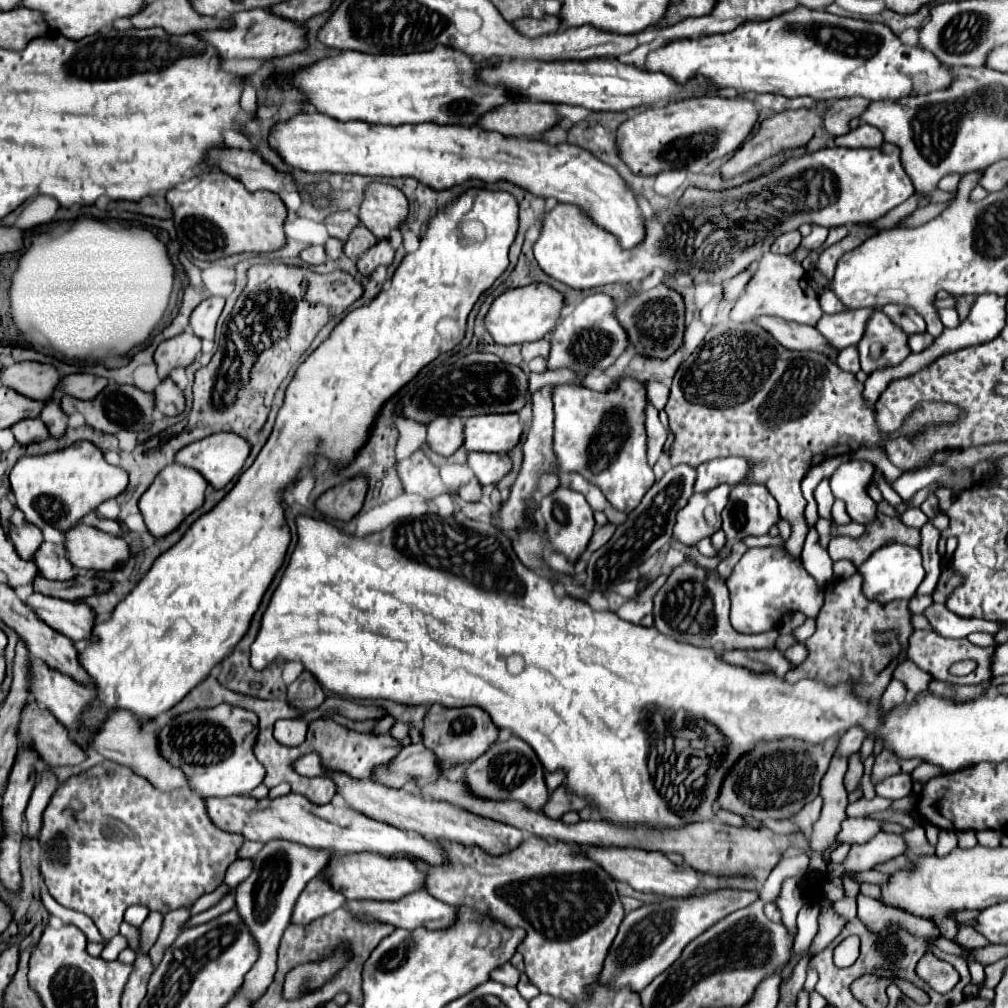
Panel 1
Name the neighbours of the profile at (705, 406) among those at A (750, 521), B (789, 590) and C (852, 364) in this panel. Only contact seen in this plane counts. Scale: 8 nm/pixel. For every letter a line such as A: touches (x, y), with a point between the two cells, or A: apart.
A: touches (769, 492)
B: touches (789, 553)
C: touches (841, 367)

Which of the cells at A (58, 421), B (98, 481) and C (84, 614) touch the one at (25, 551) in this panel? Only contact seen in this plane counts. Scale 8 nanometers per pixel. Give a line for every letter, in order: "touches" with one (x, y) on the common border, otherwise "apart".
A: apart
B: touches (34, 524)
C: apart

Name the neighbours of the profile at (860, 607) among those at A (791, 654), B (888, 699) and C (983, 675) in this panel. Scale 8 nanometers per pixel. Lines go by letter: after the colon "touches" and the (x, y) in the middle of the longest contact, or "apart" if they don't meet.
A: touches (805, 657)
B: touches (885, 689)
C: touches (907, 643)

